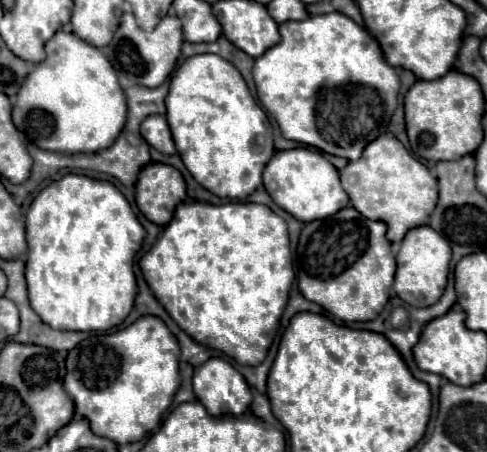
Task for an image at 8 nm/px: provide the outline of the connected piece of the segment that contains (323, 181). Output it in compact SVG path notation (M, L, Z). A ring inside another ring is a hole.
M310 148L276 152L264 170L264 188L282 210L300 222L328 218L348 204L348 194L340 186L338 170L318 150Z

